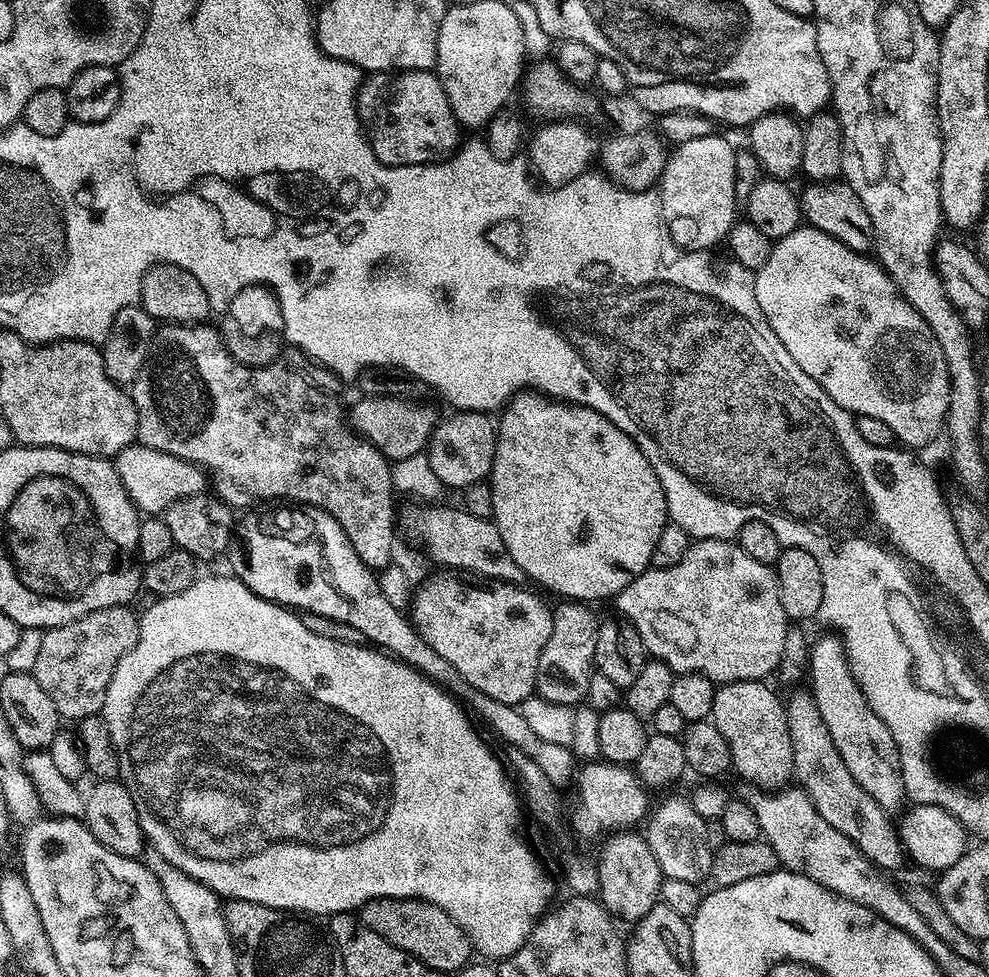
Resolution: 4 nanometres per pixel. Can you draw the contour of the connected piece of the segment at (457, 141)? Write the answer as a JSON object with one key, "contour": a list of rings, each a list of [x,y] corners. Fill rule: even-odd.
{"contour":[[[432,70],[395,74],[378,72],[369,75],[361,83],[360,92],[356,96],[356,109],[369,146],[384,164],[438,164],[452,156],[462,143],[462,125],[452,112],[450,102],[446,98],[446,90],[442,90],[440,80]]]}

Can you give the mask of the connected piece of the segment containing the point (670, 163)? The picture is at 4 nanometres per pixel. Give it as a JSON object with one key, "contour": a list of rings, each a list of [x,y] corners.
{"contour":[[[711,134],[686,141],[667,157],[658,181],[660,215],[678,247],[688,252],[704,252],[727,237],[738,220],[734,194],[736,152],[722,137]]]}

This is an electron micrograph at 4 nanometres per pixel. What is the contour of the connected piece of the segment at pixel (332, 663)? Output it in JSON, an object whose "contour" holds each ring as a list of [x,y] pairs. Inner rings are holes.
{"contour":[[[201,575],[190,586],[190,590],[182,590],[182,594],[165,596],[157,599],[156,604],[149,606],[140,616],[140,633],[134,650],[130,650],[118,662],[114,670],[114,678],[110,678],[110,686],[106,690],[106,702],[104,703],[103,718],[110,730],[110,738],[114,750],[118,754],[120,763],[119,779],[130,790],[130,798],[134,798],[138,810],[138,822],[144,831],[144,839],[155,851],[170,862],[170,866],[178,866],[178,870],[185,872],[190,878],[207,884],[210,890],[214,890],[219,897],[227,896],[228,900],[245,900],[246,902],[258,901],[262,906],[271,908],[283,908],[285,910],[308,910],[304,908],[332,908],[331,910],[356,910],[364,903],[374,898],[393,896],[394,898],[406,898],[414,894],[417,900],[430,900],[440,908],[447,908],[448,912],[455,916],[457,922],[464,925],[464,931],[469,933],[472,943],[478,949],[479,955],[484,958],[496,956],[503,958],[514,954],[526,942],[528,933],[531,932],[537,920],[544,915],[546,905],[544,900],[552,896],[552,882],[542,869],[536,868],[535,856],[528,852],[528,846],[520,839],[516,828],[512,825],[512,801],[517,800],[518,792],[513,781],[504,777],[505,765],[486,745],[480,741],[480,736],[472,732],[473,721],[464,721],[466,712],[463,707],[457,705],[447,692],[441,690],[433,680],[428,680],[416,668],[411,668],[402,660],[397,660],[391,654],[385,654],[372,646],[361,646],[350,642],[334,641],[331,638],[322,638],[314,634],[303,625],[301,617],[293,609],[285,608],[283,604],[275,604],[264,600],[258,594],[254,594],[242,581],[237,580],[235,575],[228,576],[204,576]]]}

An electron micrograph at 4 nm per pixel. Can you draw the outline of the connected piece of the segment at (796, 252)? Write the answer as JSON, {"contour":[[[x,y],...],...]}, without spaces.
{"contour":[[[801,226],[790,234],[786,234],[786,238],[773,243],[772,253],[766,258],[765,264],[755,273],[755,277],[758,306],[762,306],[762,314],[766,318],[766,322],[770,322],[770,330],[774,330],[774,334],[778,334],[778,342],[782,342],[782,346],[786,346],[790,358],[794,358],[794,362],[798,362],[799,368],[805,374],[810,374],[810,378],[814,378],[814,382],[818,382],[820,389],[831,400],[838,402],[838,406],[842,406],[847,412],[856,416],[869,416],[878,418],[878,422],[886,422],[886,426],[890,426],[890,430],[894,430],[897,441],[912,450],[926,447],[939,432],[941,434],[945,431],[952,379],[948,376],[948,367],[946,358],[942,354],[942,346],[938,346],[938,338],[934,338],[934,334],[930,330],[930,326],[926,326],[922,314],[918,314],[918,310],[914,310],[914,306],[910,306],[910,302],[906,302],[906,298],[902,298],[898,286],[894,286],[894,282],[875,259],[850,250],[848,246],[842,246],[842,242],[838,242],[838,238],[830,238],[830,234],[826,234],[822,230],[811,226]]]}

